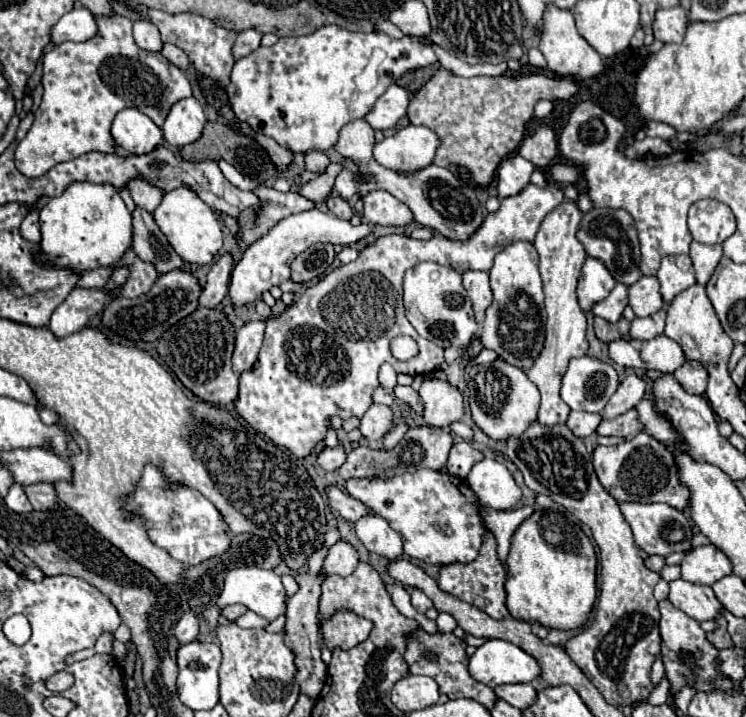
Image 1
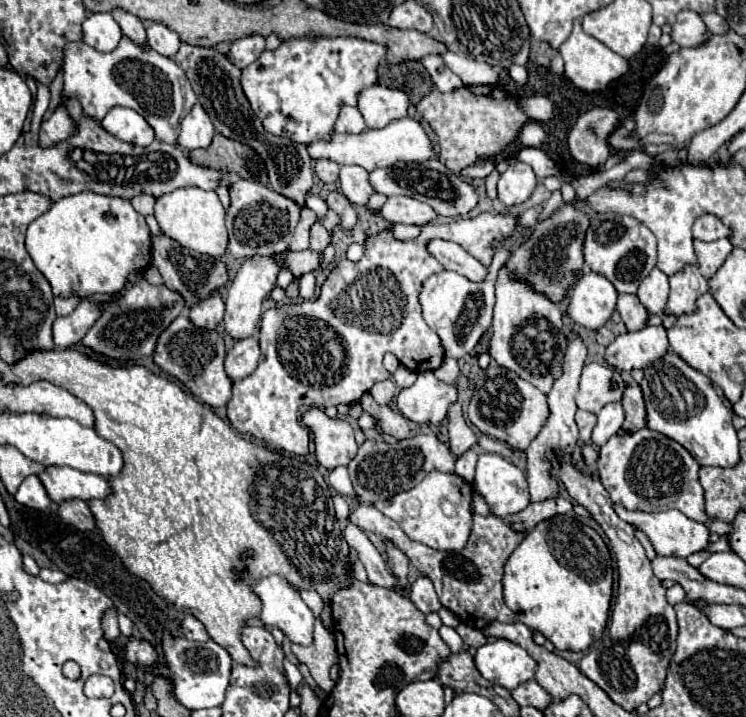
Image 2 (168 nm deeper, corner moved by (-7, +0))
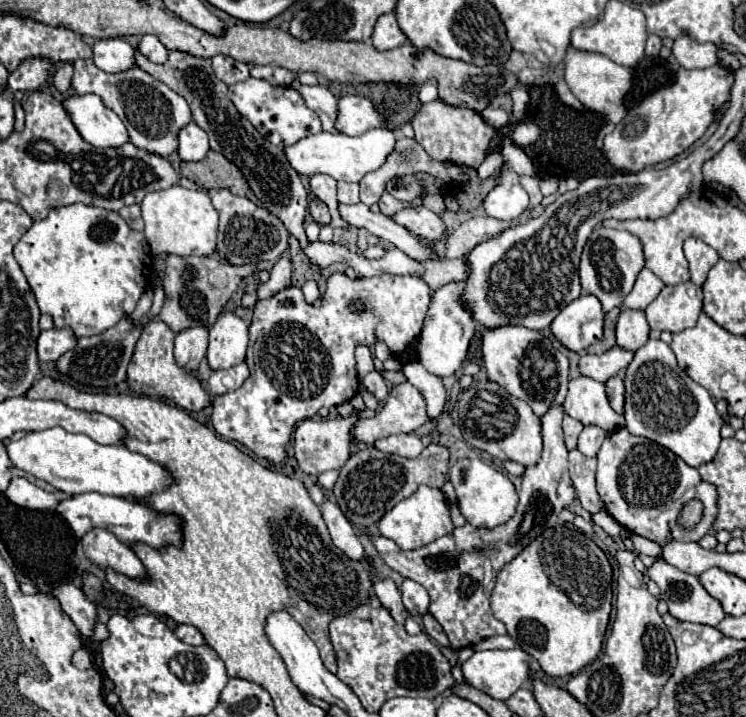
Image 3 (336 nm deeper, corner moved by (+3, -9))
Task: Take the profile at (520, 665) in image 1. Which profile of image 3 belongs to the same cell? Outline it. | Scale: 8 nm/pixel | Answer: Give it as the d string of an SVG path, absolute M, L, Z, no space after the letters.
M518 647L512 651L476 651L462 663L462 675L474 689L506 701L528 681L528 655Z

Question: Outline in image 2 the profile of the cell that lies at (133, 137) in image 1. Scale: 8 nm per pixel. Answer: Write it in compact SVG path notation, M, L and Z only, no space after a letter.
M116 106L114 110L110 110L110 114L106 114L102 126L106 132L128 144L132 142L136 146L148 146L154 142L152 126L132 108Z

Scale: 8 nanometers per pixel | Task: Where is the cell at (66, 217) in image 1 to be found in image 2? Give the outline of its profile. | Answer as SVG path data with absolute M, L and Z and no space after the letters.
M84 190L60 198L28 226L26 250L50 282L54 296L72 292L80 298L102 292L116 294L124 288L126 276L132 270L146 270L150 266L150 230L130 200Z

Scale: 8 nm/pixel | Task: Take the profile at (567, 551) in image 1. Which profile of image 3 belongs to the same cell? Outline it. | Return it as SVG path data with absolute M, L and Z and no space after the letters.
M558 523L534 539L508 563L492 591L492 613L508 629L516 645L534 657L550 677L568 677L582 671L602 651L602 641L612 611L612 565L606 553L572 523Z

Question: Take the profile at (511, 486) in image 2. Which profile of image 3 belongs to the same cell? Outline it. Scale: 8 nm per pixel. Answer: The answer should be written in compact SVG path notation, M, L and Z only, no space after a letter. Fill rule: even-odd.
M458 459L450 469L450 483L456 489L458 507L464 519L474 527L496 527L506 523L514 513L518 505L518 493L514 489L514 483L492 465L478 461L478 459ZM468 469L468 479L462 483L460 471Z

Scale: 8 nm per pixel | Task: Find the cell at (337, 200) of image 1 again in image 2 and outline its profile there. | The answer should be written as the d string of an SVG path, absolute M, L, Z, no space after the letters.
M330 192L326 198L326 204L330 210L334 210L342 218L342 228L352 228L356 224L356 212L344 194Z

